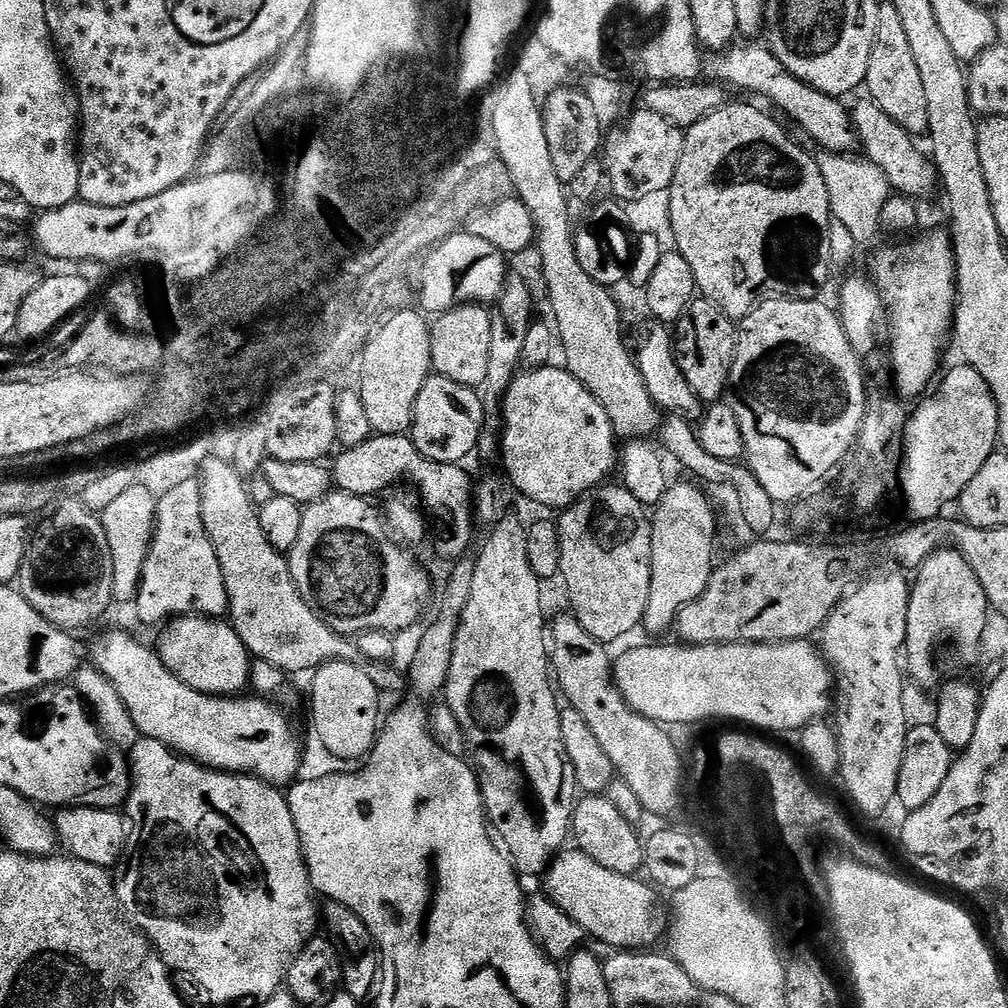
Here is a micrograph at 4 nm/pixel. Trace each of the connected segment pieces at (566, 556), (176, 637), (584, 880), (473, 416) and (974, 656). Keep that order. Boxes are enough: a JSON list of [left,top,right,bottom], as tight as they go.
[[559,482,652,646],[158,616,253,697],[543,850,669,950],[410,375,484,464],[904,549,990,690]]

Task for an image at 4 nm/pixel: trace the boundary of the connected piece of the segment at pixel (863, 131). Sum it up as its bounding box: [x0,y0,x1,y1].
[850,98,938,198]

